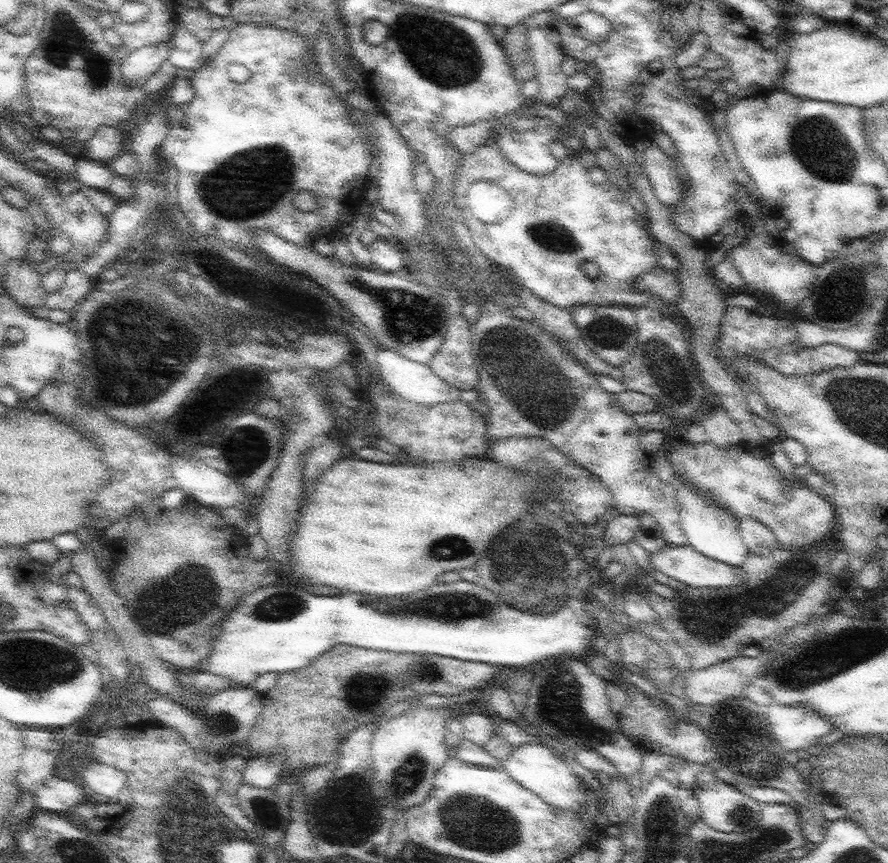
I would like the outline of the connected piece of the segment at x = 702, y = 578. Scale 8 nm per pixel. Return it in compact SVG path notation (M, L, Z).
M689 543L664 545L663 550L650 558L656 570L694 588L734 587L746 582L746 574L740 567L707 558Z

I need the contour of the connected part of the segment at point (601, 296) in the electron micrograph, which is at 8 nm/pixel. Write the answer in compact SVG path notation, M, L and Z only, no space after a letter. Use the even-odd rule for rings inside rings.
M489 137L488 140L486 140L486 144L484 144L478 152L474 152L474 154L462 154L462 160L460 160L460 166L458 166L458 172L456 172L456 186L454 186L454 196L452 196L452 199L454 199L454 203L458 205L458 209L462 209L462 214L466 220L467 227L470 229L470 236L484 256L491 260L497 270L506 269L510 271L511 275L516 277L519 282L522 282L524 287L528 287L528 289L535 295L538 295L538 297L559 306L560 308L568 308L568 306L574 308L574 306L583 304L596 304L598 307L612 305L640 307L655 303L655 296L653 294L640 292L638 287L634 287L634 282L636 282L640 276L646 274L646 272L650 272L652 268L659 264L658 255L653 244L653 237L649 231L648 221L645 220L641 214L638 214L638 211L636 211L634 206L630 204L630 200L628 200L625 192L622 191L622 189L619 189L618 185L614 184L610 179L604 184L594 184L590 178L589 168L584 167L579 156L568 155L564 160L560 161L560 164L556 166L554 172L550 172L550 174L546 174L546 176L536 176L536 174L528 174L514 166L514 164L502 154L500 144L499 142L496 142L496 138ZM483 180L499 184L514 197L514 210L512 210L511 216L508 216L506 220L499 224L485 224L484 222L481 222L478 218L473 216L472 210L470 210L470 207L468 206L466 192L468 192L469 186L473 182L480 182ZM588 261L596 262L599 265L599 275L597 279L589 278L581 269L582 263Z

